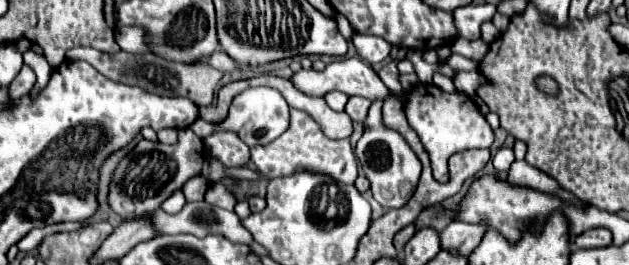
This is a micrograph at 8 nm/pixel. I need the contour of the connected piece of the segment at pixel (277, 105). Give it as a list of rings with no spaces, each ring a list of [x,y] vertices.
[[[247,88],[245,92],[233,98],[229,116],[219,124],[211,124],[211,128],[213,128],[211,132],[221,132],[221,130],[235,132],[249,148],[263,146],[273,142],[277,136],[281,136],[289,128],[289,104],[273,88]]]

